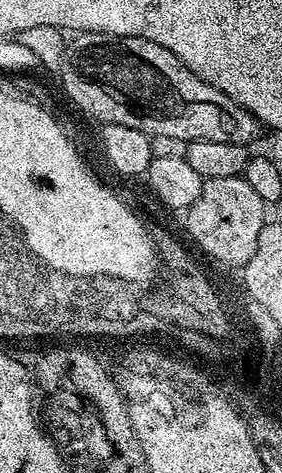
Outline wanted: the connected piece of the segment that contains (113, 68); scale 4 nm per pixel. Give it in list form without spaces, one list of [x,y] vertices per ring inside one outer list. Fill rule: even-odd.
[[[81,32],[73,35],[67,41],[64,50],[64,65],[60,68],[58,79],[64,83],[64,92],[85,112],[88,116],[100,120],[104,124],[121,124],[122,126],[130,126],[139,132],[145,132],[148,136],[157,136],[158,134],[166,134],[169,138],[182,138],[183,140],[205,140],[206,142],[234,142],[245,146],[255,145],[256,141],[262,135],[262,125],[260,119],[250,114],[250,110],[246,110],[236,100],[231,100],[222,90],[214,90],[214,86],[210,86],[210,82],[206,82],[202,78],[198,78],[198,74],[194,74],[183,64],[178,58],[174,58],[174,54],[170,54],[170,50],[166,50],[166,46],[158,46],[158,42],[150,42],[141,36],[111,36],[105,32]]]

